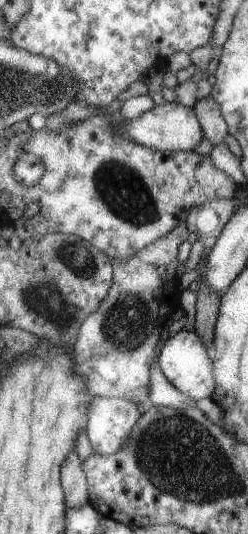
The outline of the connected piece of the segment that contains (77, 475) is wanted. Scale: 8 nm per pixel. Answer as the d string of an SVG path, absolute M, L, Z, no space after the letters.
M74 449L68 452L62 465L61 479L67 496L68 509L88 504L86 479L81 467L81 460Z

